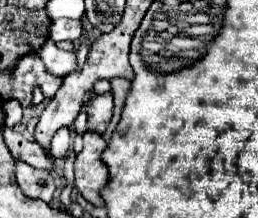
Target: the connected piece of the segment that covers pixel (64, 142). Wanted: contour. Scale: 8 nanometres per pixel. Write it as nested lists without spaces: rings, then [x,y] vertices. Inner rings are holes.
[[[71,128],[57,130],[57,134],[53,136],[53,142],[51,142],[51,154],[55,158],[63,158],[63,156],[67,156],[69,146],[71,146]]]

